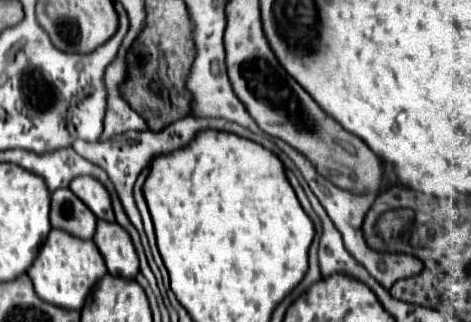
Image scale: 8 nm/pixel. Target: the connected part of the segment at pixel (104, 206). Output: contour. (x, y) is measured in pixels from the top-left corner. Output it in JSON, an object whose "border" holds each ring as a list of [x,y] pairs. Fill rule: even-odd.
{"border":[[[74,178],[68,186],[84,204],[88,204],[88,208],[96,214],[96,218],[114,220],[114,212],[112,212],[112,202],[110,202],[110,194],[108,190],[94,178]]]}

